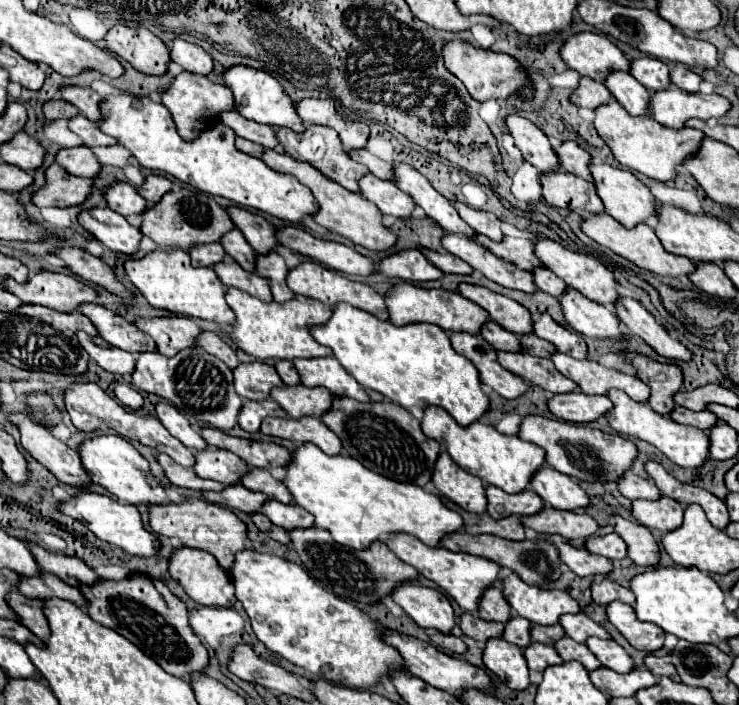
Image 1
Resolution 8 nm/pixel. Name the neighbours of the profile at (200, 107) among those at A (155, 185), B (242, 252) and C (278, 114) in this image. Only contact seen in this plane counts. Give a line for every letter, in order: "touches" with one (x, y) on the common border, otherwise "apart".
A: apart
B: apart
C: touches (233, 94)

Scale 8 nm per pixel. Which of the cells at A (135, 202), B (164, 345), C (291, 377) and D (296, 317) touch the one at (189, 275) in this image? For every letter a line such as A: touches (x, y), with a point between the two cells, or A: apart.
A: apart
B: touches (182, 316)
C: apart
D: touches (230, 308)

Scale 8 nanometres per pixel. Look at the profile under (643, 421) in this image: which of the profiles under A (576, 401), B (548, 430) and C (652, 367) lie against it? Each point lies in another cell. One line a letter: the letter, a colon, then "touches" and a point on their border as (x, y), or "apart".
A: touches (612, 407)
B: touches (624, 435)
C: touches (656, 411)

